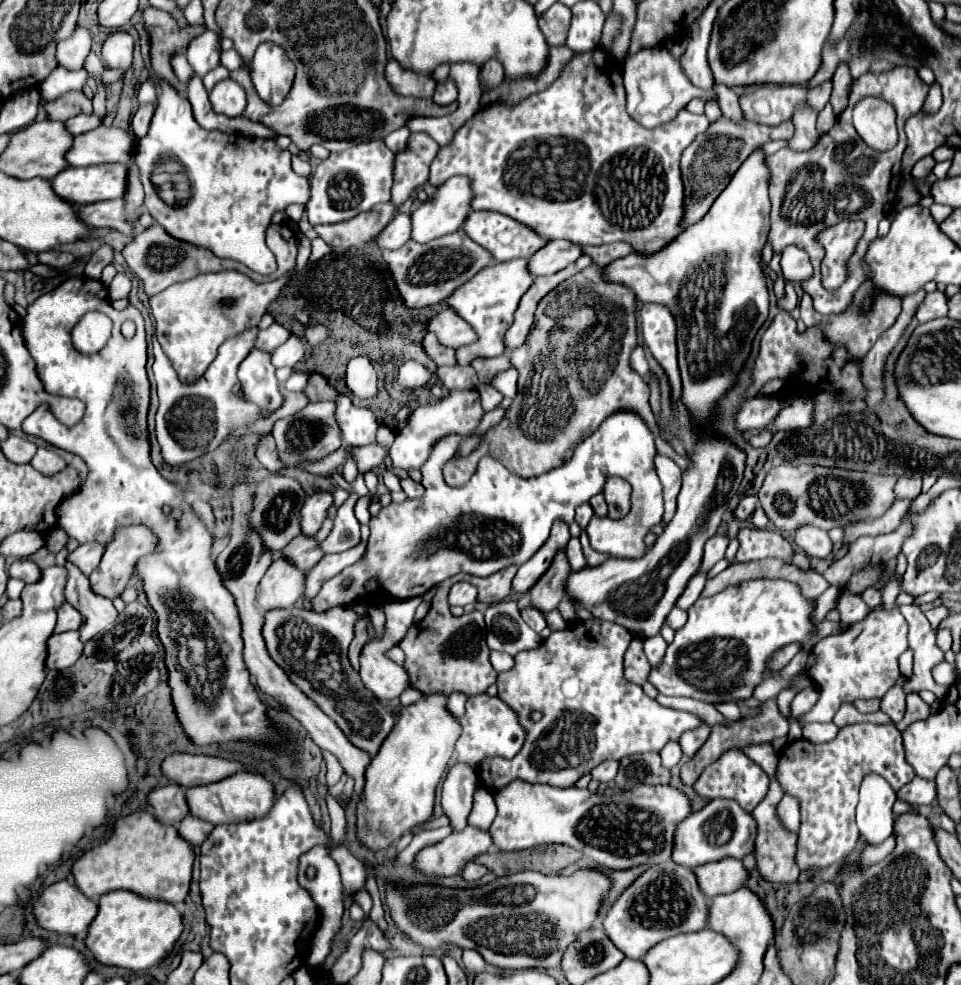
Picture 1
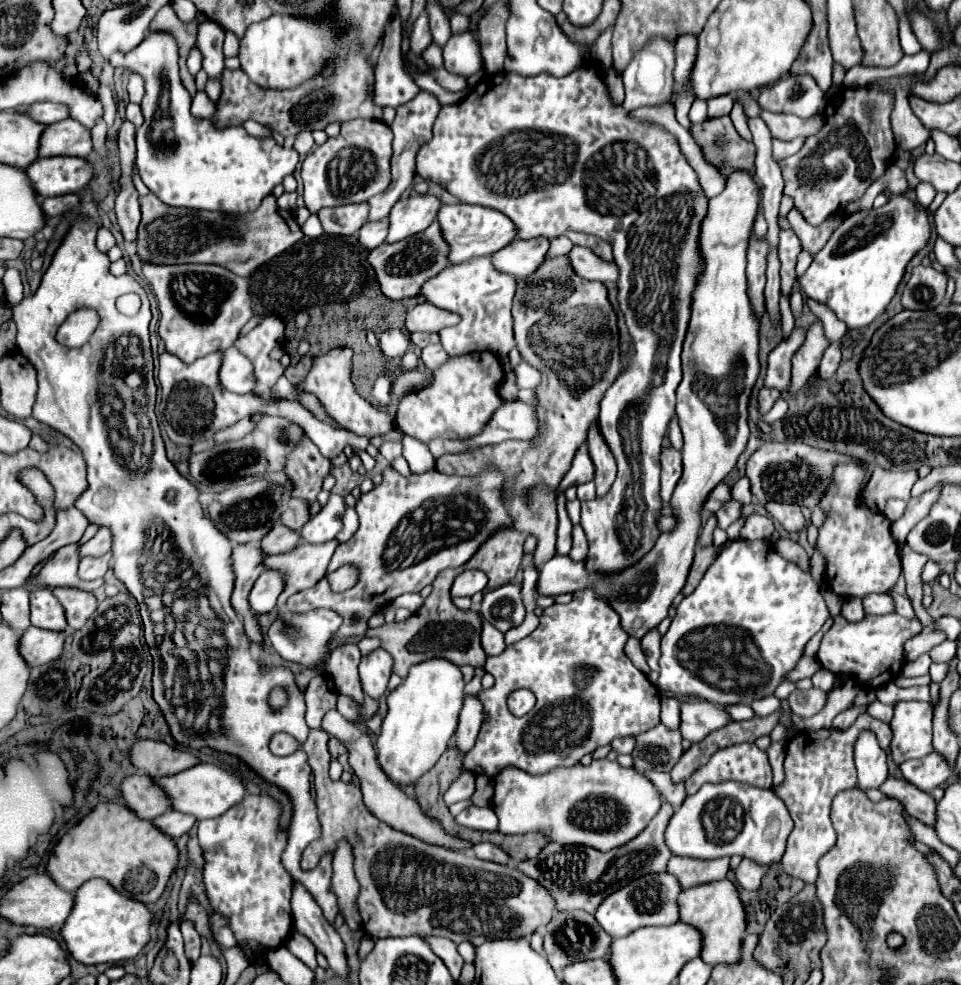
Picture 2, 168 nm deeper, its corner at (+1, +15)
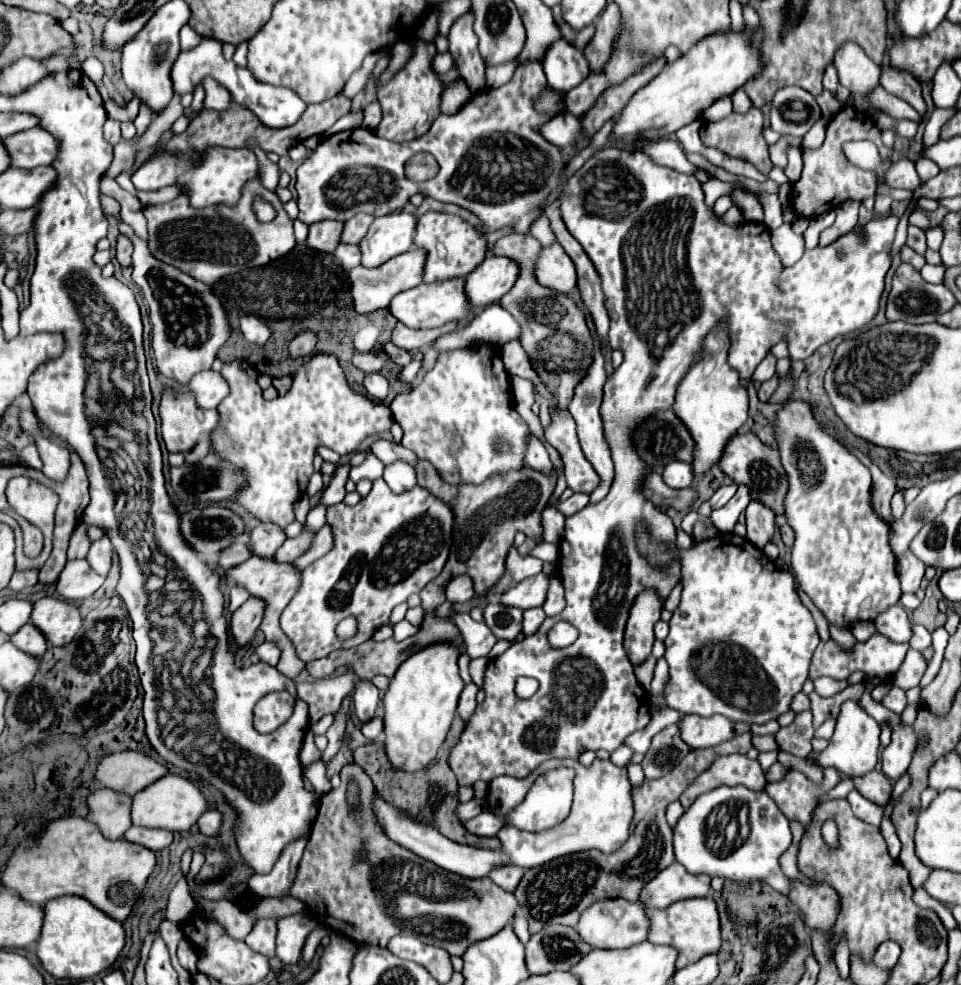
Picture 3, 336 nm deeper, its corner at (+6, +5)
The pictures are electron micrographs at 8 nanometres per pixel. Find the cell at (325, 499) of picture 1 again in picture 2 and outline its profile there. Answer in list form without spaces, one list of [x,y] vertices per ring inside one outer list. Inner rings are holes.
[[[289,500],[279,522],[289,530],[299,532],[305,526],[305,520],[309,520],[309,504],[305,504],[305,500]]]

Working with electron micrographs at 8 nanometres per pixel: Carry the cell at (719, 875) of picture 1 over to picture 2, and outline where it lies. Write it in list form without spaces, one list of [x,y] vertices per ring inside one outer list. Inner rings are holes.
[[[673,856],[667,864],[667,872],[677,876],[681,888],[693,888],[697,884],[709,884],[725,878],[729,872],[729,858],[721,860],[697,860],[685,856]]]

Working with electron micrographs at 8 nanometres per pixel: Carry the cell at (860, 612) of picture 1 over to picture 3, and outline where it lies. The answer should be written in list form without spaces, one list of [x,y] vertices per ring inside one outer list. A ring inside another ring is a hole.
[[[890,606],[884,614],[878,614],[874,618],[874,626],[880,634],[888,636],[894,642],[908,642],[912,632],[910,632],[910,620],[904,608],[900,606]]]

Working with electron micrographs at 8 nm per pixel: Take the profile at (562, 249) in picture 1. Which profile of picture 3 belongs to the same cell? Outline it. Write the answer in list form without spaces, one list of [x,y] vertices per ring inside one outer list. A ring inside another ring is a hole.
[[[488,256],[472,274],[466,276],[468,300],[482,308],[496,300],[500,300],[520,276],[520,266],[512,258],[504,256]]]

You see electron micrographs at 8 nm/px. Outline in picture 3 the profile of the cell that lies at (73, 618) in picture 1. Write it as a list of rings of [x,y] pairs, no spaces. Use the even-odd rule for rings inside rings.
[[[24,624],[12,638],[10,638],[20,650],[28,652],[28,654],[36,654],[36,656],[42,656],[44,650],[48,648],[48,640],[46,636],[32,624]]]

